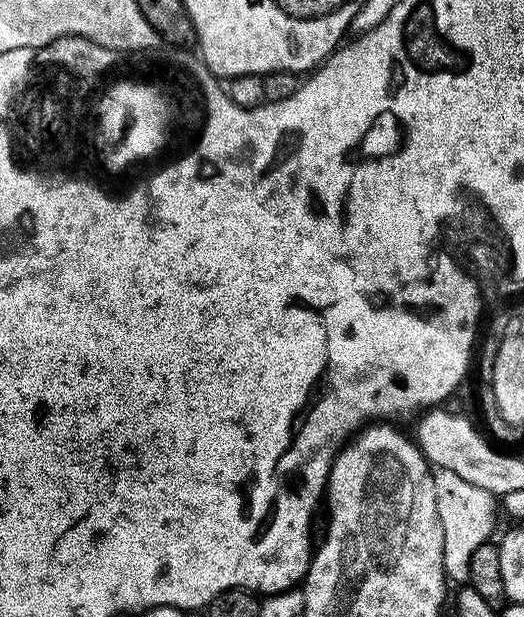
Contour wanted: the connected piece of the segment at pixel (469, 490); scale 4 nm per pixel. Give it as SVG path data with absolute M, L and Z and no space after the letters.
M434 468L432 479L434 500L439 522L442 524L444 573L451 583L469 583L469 564L474 549L493 537L494 512L498 510L496 496L486 492L484 488L467 483L462 476L455 475L450 469Z

